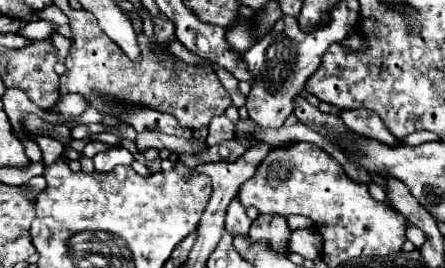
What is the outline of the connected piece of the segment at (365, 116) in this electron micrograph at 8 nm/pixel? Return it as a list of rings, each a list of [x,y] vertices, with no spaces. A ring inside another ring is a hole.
[[[355,109],[355,111],[345,111],[345,113],[341,111],[339,115],[349,129],[353,129],[355,133],[361,133],[363,137],[373,137],[375,141],[381,141],[385,145],[399,145],[401,143],[389,133],[389,129],[383,125],[379,115],[373,111]]]

